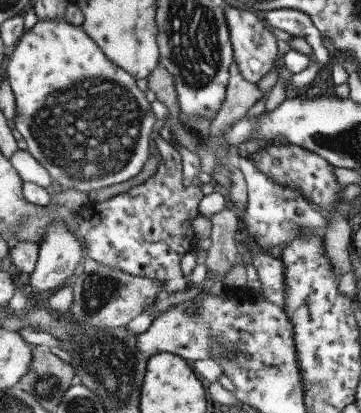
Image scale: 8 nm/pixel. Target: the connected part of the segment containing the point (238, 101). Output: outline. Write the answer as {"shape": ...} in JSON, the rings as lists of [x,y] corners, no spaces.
{"shape":[[[236,61],[231,64],[231,74],[224,106],[217,113],[213,126],[211,126],[210,134],[215,135],[215,137],[221,137],[227,127],[245,117],[247,112],[249,112],[249,108],[253,108],[253,104],[261,100],[261,98],[267,98],[268,95],[263,94],[257,88],[257,83],[249,82],[242,75],[239,64]]]}

